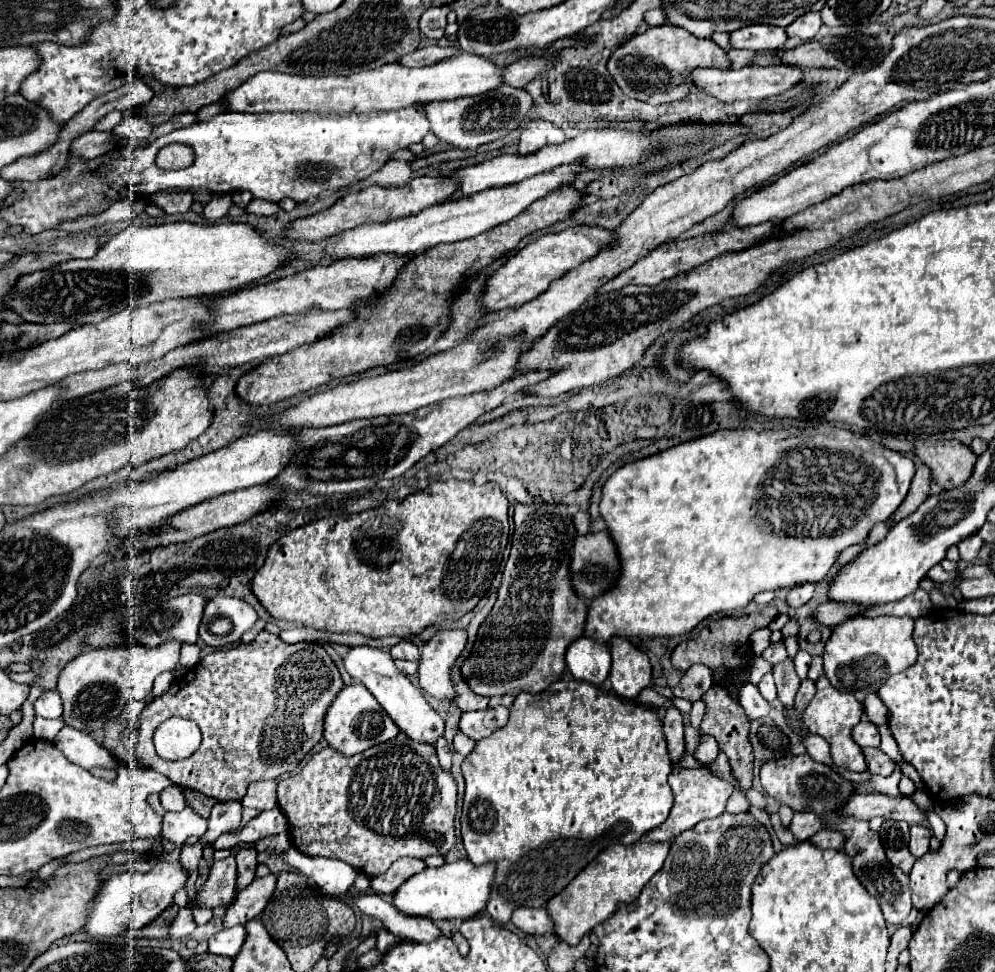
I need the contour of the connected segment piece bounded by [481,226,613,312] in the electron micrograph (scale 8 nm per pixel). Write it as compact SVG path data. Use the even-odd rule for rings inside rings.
M575 226L559 234L539 236L537 240L529 242L523 250L519 250L513 258L509 258L507 264L493 274L493 278L487 282L485 296L481 298L483 308L497 312L533 300L535 296L547 292L551 282L559 280L559 276L565 276L567 272L571 272L571 268L577 268L589 258L595 258L601 246L609 244L611 240L613 240L613 232L601 226Z

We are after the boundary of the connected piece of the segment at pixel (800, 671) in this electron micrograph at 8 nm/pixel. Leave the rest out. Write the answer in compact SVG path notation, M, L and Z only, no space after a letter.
M799 650L794 659L794 666L797 675L801 680L807 678L807 673L812 657L807 651Z

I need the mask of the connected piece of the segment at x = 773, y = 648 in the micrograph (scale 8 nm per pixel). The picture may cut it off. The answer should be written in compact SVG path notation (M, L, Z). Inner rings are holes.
M775 642L775 644L771 644L771 646L763 652L763 658L769 660L771 664L779 664L779 662L783 662L783 660L787 658L785 644L783 644L783 642Z

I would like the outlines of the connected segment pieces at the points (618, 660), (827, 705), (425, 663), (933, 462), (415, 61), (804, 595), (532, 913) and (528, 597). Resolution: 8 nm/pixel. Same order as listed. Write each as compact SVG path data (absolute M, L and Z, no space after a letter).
M619 636L609 642L609 650L613 656L609 680L615 694L627 700L635 700L641 690L645 690L653 682L653 670L647 654L627 638Z
M825 674L819 676L819 680L815 682L815 688L817 688L817 692L803 712L803 724L805 724L807 732L817 734L831 744L831 758L833 758L835 766L851 770L851 772L865 772L867 764L865 764L863 752L851 736L851 728L855 728L855 724L859 724L859 720L861 720L863 706L851 694L843 694L837 688L833 688Z
M441 628L421 648L419 682L425 692L439 700L453 700L449 668L467 644L465 628Z
M957 440L915 442L913 454L929 466L933 482L943 490L967 482L977 460L971 448Z
M425 46L425 48L417 48L415 52L409 52L407 56L401 56L397 60L397 64L407 64L407 68L421 68L427 64L437 64L439 60L447 60L447 56L459 56L461 50L455 46Z
M801 584L801 586L795 586L789 590L787 594L787 604L791 608L799 608L803 606L805 602L809 602L813 596L813 584Z
M517 908L511 918L513 926L529 936L553 936L553 920L545 908Z
M533 502L529 506L515 506L515 532L511 540L511 554L503 570L499 598L487 620L479 626L477 640L461 666L461 676L469 688L479 696L505 696L531 692L541 694L565 674L565 652L571 642L583 636L587 604L581 600L569 582L569 550L575 540L575 526L565 506Z

